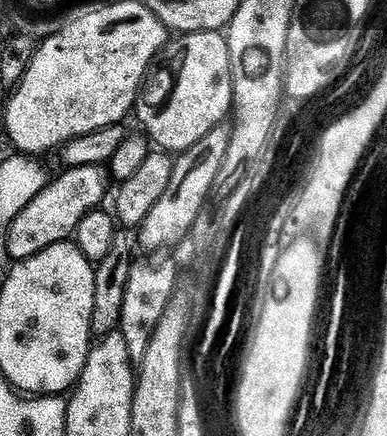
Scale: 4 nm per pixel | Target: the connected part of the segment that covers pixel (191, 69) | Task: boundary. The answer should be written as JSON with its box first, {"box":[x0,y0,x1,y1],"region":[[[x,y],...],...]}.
{"box":[136,32,234,154],"region":[[[187,32],[167,43],[156,68],[159,72],[143,83],[136,101],[136,116],[138,112],[139,122],[146,127],[145,135],[159,149],[185,154],[196,142],[207,139],[226,115],[231,115],[234,75],[228,42],[222,32]]]}

